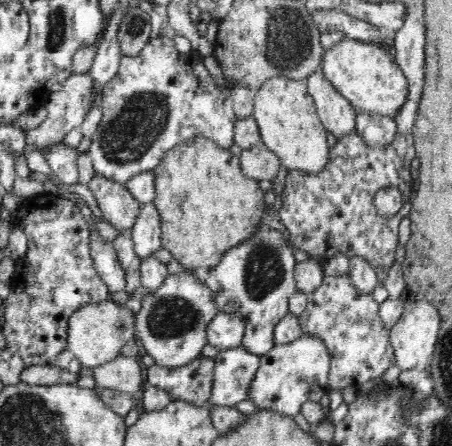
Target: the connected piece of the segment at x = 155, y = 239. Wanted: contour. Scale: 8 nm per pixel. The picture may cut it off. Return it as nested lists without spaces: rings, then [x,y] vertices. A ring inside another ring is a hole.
[[[153,203],[141,204],[139,217],[129,233],[136,255],[144,260],[161,248],[161,220]]]

